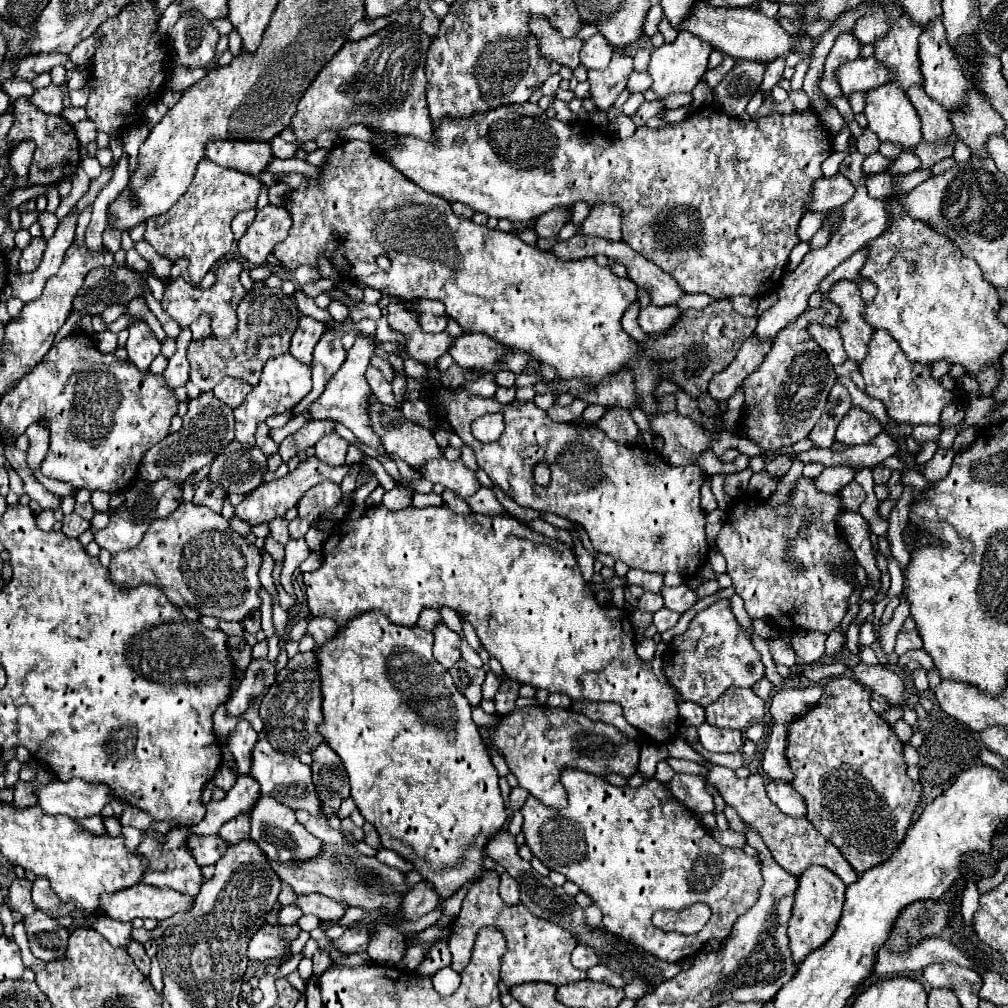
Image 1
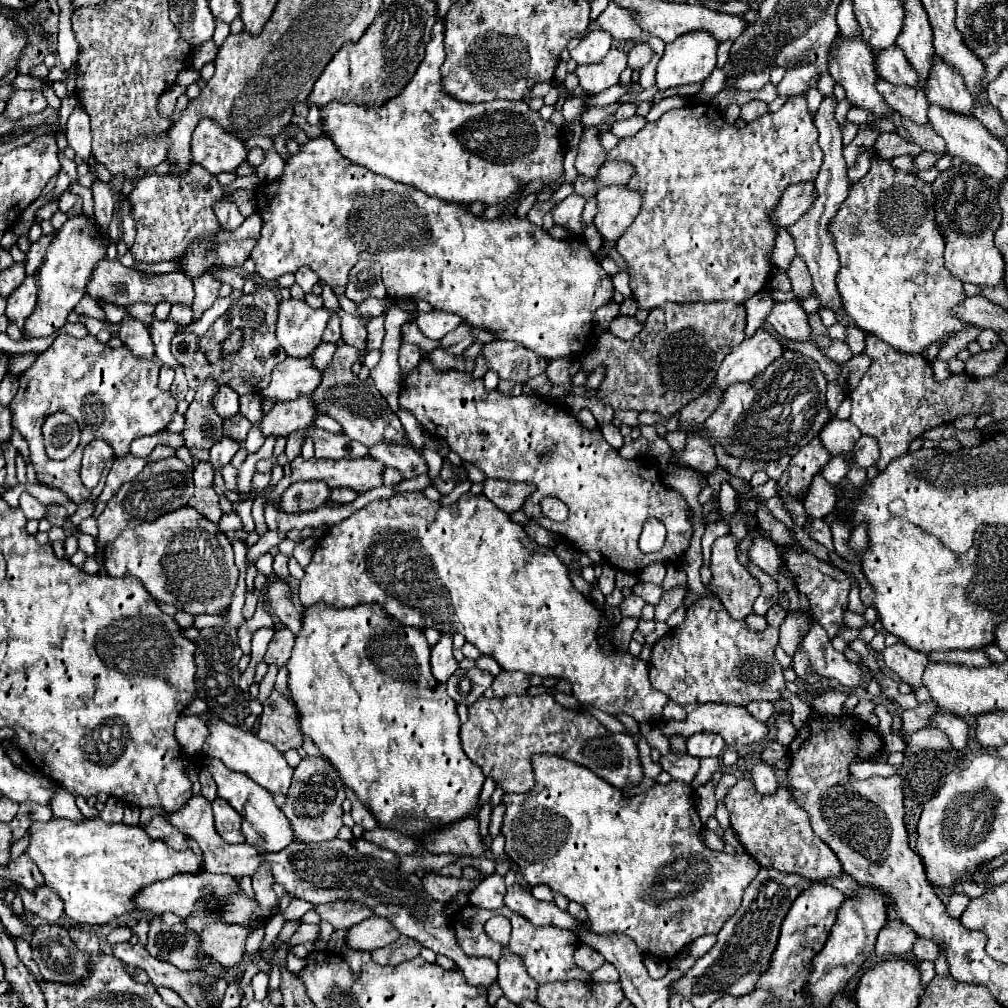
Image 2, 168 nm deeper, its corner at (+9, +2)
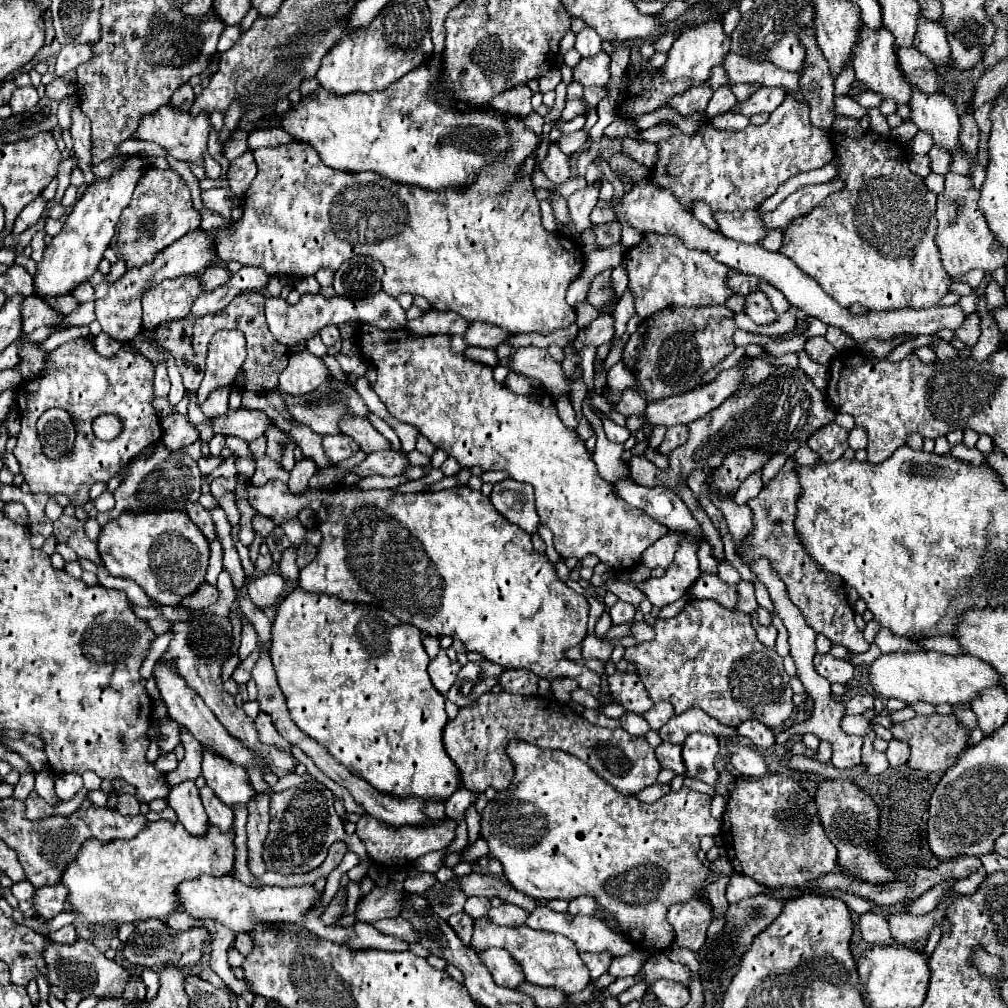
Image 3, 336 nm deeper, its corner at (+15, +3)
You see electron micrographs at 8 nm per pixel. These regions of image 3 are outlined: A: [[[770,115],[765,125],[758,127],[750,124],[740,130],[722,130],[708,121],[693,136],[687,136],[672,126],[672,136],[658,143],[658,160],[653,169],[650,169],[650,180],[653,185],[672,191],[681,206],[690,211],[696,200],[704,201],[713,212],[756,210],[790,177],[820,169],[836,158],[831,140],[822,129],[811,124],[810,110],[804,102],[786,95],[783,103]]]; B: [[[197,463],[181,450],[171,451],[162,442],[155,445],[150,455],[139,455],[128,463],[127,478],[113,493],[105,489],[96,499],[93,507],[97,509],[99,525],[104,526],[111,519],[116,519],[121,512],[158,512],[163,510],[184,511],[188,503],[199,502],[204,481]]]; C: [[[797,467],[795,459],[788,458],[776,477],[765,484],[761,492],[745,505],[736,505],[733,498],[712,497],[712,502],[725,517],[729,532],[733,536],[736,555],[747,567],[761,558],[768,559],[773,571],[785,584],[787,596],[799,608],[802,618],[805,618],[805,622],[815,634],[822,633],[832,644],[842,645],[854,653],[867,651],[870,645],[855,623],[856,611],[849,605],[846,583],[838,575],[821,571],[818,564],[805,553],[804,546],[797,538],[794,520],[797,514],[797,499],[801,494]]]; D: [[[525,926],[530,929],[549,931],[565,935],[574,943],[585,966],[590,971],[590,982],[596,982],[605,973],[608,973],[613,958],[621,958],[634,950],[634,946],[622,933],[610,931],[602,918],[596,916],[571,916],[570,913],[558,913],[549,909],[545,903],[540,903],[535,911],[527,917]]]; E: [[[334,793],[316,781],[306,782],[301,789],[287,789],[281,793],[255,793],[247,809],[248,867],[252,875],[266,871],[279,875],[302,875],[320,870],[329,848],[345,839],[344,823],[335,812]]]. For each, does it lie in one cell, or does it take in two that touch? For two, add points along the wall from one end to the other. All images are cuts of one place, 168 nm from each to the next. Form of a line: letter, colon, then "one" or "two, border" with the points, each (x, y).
A: one
B: two, border (115, 493), (115, 503), (112, 507), (98, 512)
C: two, border (747, 504), (752, 512), (751, 529), (737, 548)
D: two, border (580, 952), (601, 952), (606, 950), (613, 957)
E: two, border (272, 795), (269, 800), (269, 822), (266, 837), (262, 842), (261, 852), (266, 870)

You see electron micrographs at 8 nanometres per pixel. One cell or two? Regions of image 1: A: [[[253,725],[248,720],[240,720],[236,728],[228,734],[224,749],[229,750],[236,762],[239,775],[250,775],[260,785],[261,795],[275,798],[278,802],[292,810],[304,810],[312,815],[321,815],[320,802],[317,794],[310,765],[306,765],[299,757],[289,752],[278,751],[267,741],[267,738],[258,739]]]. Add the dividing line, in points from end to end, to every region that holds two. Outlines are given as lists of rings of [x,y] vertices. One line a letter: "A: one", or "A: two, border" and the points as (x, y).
A: two, border (258, 740), (251, 747), (248, 773)

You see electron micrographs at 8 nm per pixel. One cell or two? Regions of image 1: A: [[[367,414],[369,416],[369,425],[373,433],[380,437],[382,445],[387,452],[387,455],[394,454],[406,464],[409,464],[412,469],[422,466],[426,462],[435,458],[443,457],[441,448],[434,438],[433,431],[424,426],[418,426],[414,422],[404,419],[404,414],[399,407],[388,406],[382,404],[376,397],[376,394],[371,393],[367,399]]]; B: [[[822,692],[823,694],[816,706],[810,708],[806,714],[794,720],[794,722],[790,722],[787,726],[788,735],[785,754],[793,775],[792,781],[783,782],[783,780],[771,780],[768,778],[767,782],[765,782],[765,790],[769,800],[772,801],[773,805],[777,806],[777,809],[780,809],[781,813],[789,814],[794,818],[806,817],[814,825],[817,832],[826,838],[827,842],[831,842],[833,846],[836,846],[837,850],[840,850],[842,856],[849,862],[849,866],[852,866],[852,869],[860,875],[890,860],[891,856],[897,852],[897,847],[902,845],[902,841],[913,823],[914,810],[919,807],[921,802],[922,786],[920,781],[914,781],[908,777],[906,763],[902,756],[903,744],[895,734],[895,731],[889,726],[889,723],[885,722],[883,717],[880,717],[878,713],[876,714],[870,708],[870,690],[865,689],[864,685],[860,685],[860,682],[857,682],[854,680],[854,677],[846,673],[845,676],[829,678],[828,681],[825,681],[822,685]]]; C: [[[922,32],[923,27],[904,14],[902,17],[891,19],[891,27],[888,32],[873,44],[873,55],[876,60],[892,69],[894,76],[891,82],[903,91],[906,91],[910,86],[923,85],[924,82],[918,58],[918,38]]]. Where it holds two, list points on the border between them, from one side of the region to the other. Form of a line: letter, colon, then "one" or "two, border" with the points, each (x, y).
A: one
B: two, border (789, 782), (804, 802), (805, 816)
C: one

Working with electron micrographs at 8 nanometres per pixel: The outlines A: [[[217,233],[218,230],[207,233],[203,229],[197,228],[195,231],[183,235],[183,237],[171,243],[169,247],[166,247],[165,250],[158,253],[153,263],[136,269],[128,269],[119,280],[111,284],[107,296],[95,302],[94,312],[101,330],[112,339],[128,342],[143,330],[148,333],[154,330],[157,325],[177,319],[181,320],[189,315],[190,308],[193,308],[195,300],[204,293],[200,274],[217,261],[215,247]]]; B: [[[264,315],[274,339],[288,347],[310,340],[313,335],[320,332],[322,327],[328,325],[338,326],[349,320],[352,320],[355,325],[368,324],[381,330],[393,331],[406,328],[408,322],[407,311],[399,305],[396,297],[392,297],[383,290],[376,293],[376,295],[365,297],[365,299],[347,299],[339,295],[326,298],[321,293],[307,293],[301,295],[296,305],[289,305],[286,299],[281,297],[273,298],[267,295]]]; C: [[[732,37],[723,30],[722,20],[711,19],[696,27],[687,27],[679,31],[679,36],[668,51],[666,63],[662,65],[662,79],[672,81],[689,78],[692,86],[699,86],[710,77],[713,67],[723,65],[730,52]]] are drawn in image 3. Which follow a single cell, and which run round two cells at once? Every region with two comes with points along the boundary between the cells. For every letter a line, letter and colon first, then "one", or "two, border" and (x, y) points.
A: two, border (199, 276), (193, 274), (167, 278), (150, 287), (140, 299), (142, 330)
B: one
C: one

